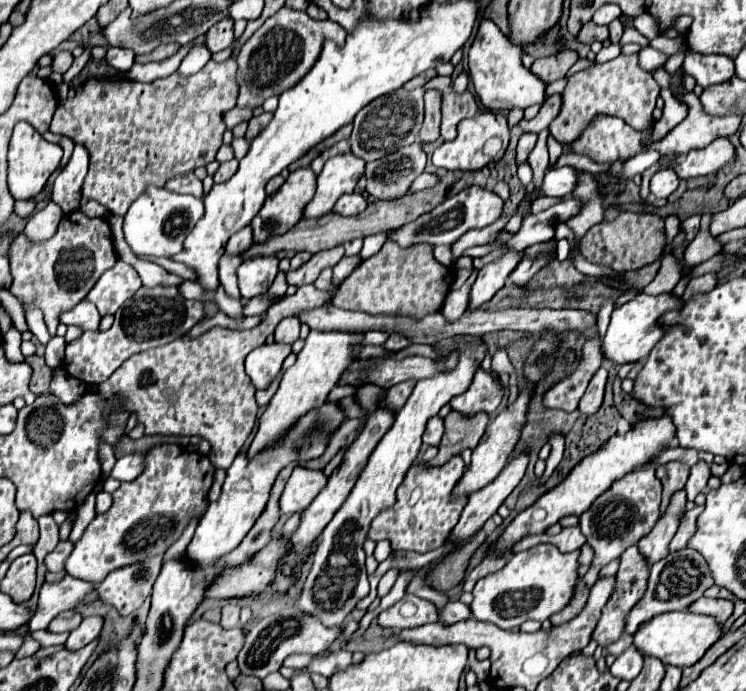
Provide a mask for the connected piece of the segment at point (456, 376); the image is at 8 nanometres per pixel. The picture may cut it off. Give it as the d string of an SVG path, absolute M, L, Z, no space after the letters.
M472 342L470 348L462 348L462 346L454 346L454 348L460 350L458 366L450 372L442 372L432 378L416 382L414 392L406 400L404 408L396 414L392 428L378 442L376 450L372 452L364 472L356 480L346 502L340 506L340 510L334 514L334 518L320 534L320 542L312 554L312 566L304 578L304 586L296 600L296 608L304 610L310 616L320 618L324 626L342 626L344 620L350 616L350 612L356 608L356 604L364 596L368 596L370 588L368 588L368 574L364 566L366 556L362 544L368 538L372 518L376 518L380 510L396 502L396 490L420 452L422 432L428 418L438 414L444 404L448 404L456 394L462 394L470 386L474 370L486 354L486 348L478 346L478 342Z

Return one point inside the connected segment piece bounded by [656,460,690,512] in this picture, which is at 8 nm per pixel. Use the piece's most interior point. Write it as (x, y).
(674, 474)

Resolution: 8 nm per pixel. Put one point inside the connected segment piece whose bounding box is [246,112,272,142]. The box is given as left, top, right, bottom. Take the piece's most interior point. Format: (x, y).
(257, 123)

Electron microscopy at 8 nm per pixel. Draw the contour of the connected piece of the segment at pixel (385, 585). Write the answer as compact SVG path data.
M388 570L388 572L382 576L382 580L380 580L380 584L378 584L378 596L380 596L380 598L386 596L386 594L392 590L396 578L398 578L398 570Z

